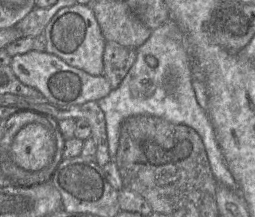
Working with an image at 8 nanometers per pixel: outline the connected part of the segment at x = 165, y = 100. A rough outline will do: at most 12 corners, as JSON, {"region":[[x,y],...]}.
{"region":[[168,19],[96,101],[110,161],[123,121],[152,115],[193,128],[217,183],[238,191],[192,86],[184,35]]}

